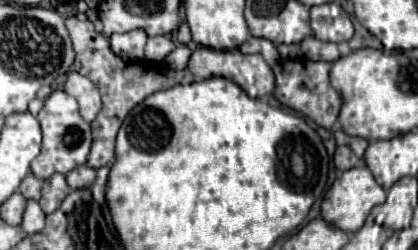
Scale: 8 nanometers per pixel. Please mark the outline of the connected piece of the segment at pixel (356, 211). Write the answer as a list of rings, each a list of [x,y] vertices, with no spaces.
[[[365,166],[351,168],[347,172],[343,172],[327,190],[327,194],[321,202],[321,216],[323,216],[323,220],[327,220],[329,224],[337,226],[343,232],[357,232],[365,224],[365,218],[371,212],[371,208],[377,204],[383,204],[385,198],[387,198],[385,190],[375,182],[369,168],[365,168]]]

